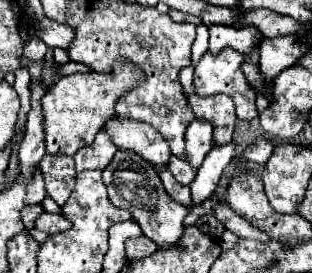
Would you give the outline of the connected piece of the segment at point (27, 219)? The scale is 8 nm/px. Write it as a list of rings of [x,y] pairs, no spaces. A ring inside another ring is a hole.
[[[36,204],[36,206],[26,206],[26,208],[22,210],[22,222],[24,222],[26,230],[32,230],[32,228],[34,228],[36,216],[40,216],[42,212],[44,212],[44,208],[42,208],[40,204]]]

